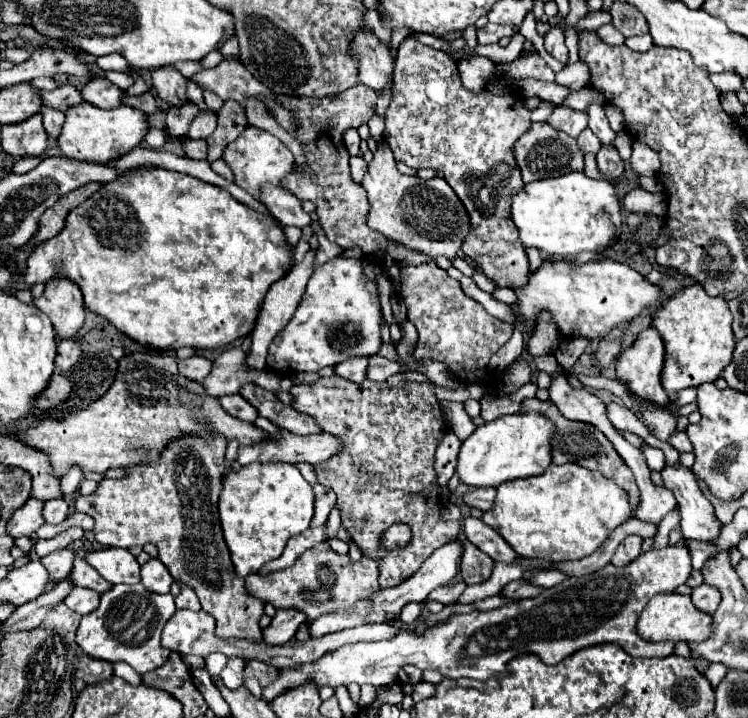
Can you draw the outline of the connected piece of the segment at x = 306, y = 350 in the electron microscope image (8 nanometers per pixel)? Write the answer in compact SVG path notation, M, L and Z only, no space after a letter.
M332 258L310 276L298 310L270 344L266 366L268 370L286 376L292 372L318 372L324 366L336 366L350 356L374 356L382 344L380 318L378 290L362 274L360 260Z

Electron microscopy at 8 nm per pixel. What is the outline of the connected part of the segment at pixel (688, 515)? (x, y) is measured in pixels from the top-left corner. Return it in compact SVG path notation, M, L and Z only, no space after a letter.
M682 462L662 468L662 482L678 500L682 514L682 534L694 540L714 540L720 534L720 522L714 518L714 506L704 498L694 472Z

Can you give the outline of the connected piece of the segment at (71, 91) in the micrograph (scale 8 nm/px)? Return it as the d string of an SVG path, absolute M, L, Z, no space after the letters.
M70 82L58 86L58 88L52 90L52 92L40 90L40 96L42 96L42 104L44 104L44 106L58 108L58 110L62 110L62 112L66 112L66 108L70 108L70 106L74 106L74 104L82 104L82 102L84 102L80 90L78 90L74 84L70 84Z

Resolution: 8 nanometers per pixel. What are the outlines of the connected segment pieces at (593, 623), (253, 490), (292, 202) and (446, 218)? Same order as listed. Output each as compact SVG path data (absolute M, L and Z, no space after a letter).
M680 540L674 546L666 546L660 550L648 550L642 552L634 562L630 562L628 566L616 568L612 564L596 570L594 574L582 576L582 578L566 578L564 582L556 584L554 588L542 590L540 596L536 598L526 598L526 600L518 600L512 602L508 606L496 608L496 610L488 610L488 612L472 612L472 614L460 614L460 616L452 616L446 624L436 626L436 628L428 628L422 636L414 634L414 632L404 632L398 634L392 640L380 640L380 642L358 642L358 644L350 644L350 646L342 646L334 652L328 652L326 656L322 656L318 662L314 664L302 664L298 668L290 668L290 670L280 670L280 680L276 680L274 684L262 688L262 698L266 702L272 702L274 696L278 696L280 692L284 692L286 688L294 688L300 686L306 680L314 680L318 686L348 686L352 682L356 684L372 684L378 688L384 686L392 686L396 682L396 670L412 664L420 670L436 670L440 674L444 674L446 678L474 678L474 680L488 680L490 676L494 676L496 672L500 672L514 656L518 654L538 654L542 662L546 664L556 664L560 660L564 660L566 656L570 656L572 652L580 650L580 648L588 648L594 644L604 644L604 642L614 642L618 646L622 646L630 656L634 658L654 658L654 656L670 656L674 652L674 642L646 642L644 638L640 638L638 630L636 630L636 622L642 614L642 610L646 608L646 604L650 602L652 596L656 594L672 594L676 590L676 586L684 584L688 580L692 572L692 558L690 558L690 550L686 540Z
M248 464L224 478L218 502L224 540L240 578L256 574L262 564L278 558L286 542L306 530L314 512L312 486L290 464Z
M264 186L262 188L262 204L268 206L272 216L282 224L282 226L298 226L304 228L310 224L310 216L302 210L300 200L288 192L286 188L278 186Z
M380 142L374 152L374 160L368 164L362 186L368 192L370 212L366 216L366 224L372 230L414 252L430 256L432 260L458 258L462 242L470 232L470 216L444 178L434 176L430 180L422 180L420 176L400 174L390 146Z

